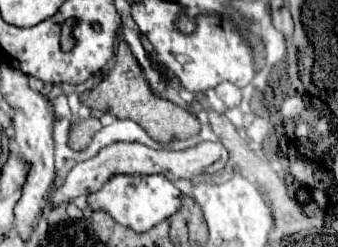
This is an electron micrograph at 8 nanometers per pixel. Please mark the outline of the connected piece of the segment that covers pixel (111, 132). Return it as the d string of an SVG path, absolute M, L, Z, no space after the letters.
M117 118L115 122L111 122L109 126L103 126L93 136L91 144L83 152L79 152L79 160L95 156L101 148L105 148L105 146L109 146L113 142L141 142L141 144L147 144L151 148L161 148L161 144L153 142L137 122L133 122L133 120L119 120Z

